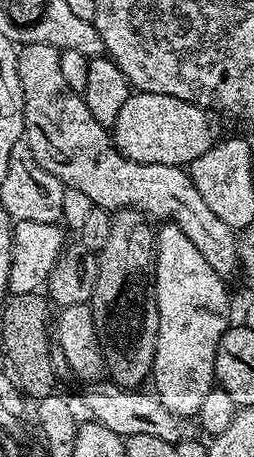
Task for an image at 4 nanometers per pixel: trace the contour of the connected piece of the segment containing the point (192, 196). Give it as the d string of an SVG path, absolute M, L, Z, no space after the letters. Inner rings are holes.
M26 44L17 51L16 69L18 70L18 78L22 86L22 94L24 95L24 134L23 139L30 146L30 150L34 154L34 158L45 168L50 170L50 174L54 174L64 183L65 188L73 188L79 190L80 193L86 194L86 198L90 198L93 206L105 208L107 210L119 210L122 208L136 208L143 212L145 216L156 222L171 222L177 224L182 230L182 234L186 234L186 238L190 238L190 242L194 242L198 254L202 254L202 258L206 258L206 262L210 262L210 266L214 266L214 270L218 275L225 278L231 277L230 274L237 269L237 233L230 226L226 226L226 222L222 222L222 218L218 218L214 214L214 210L210 210L210 206L206 206L206 202L202 199L202 194L198 194L198 190L194 186L191 175L181 165L166 166L165 164L151 164L150 162L134 162L127 160L124 155L116 149L116 143L112 141L109 129L104 128L94 118L94 114L90 114L90 110L86 106L83 95L74 90L70 90L70 86L66 86L66 77L62 75L62 62L60 61L61 49L54 46L42 46L41 44Z

